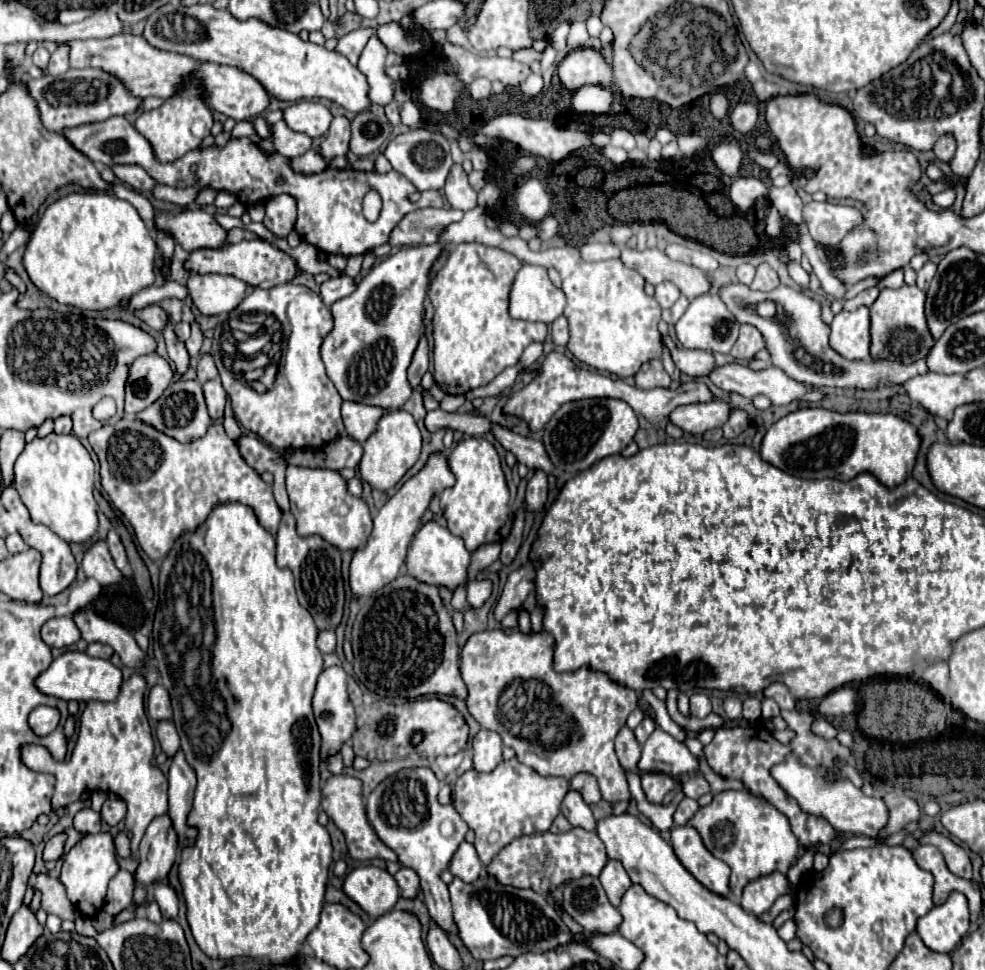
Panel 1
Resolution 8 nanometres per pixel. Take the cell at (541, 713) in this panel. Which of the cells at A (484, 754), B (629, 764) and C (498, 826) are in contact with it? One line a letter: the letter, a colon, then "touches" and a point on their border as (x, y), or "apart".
A: touches (495, 732)
B: touches (615, 751)
C: touches (540, 772)

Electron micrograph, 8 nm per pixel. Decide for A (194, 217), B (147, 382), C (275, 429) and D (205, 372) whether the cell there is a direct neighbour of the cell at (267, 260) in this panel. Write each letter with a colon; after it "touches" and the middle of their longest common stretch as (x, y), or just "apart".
A: touches (207, 248)
B: apart
C: touches (271, 287)
D: apart

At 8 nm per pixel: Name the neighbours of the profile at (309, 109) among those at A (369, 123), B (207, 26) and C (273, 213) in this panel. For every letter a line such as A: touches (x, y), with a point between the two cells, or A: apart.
A: apart
B: touches (309, 99)
C: apart

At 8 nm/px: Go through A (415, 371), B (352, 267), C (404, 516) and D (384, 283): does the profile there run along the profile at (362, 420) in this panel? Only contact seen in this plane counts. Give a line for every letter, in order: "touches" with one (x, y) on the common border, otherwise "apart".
A: apart
B: apart
C: apart
D: touches (365, 404)

